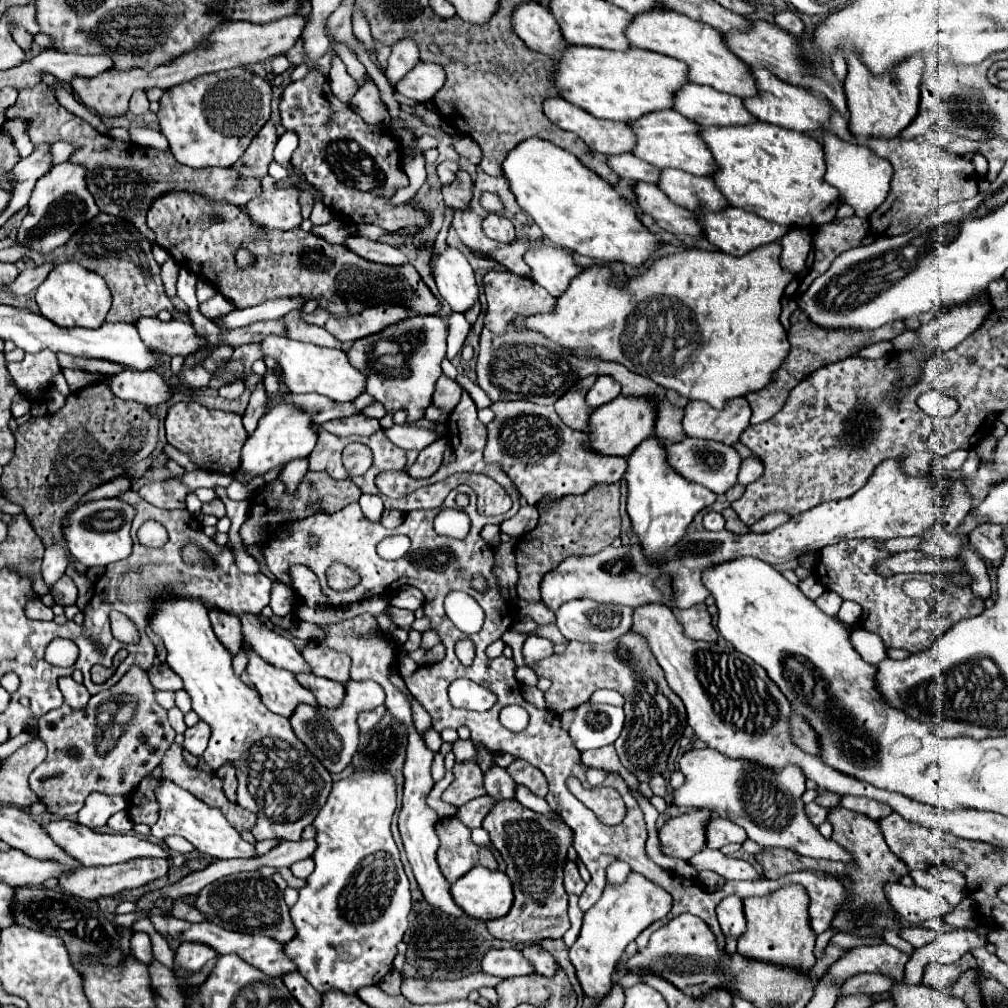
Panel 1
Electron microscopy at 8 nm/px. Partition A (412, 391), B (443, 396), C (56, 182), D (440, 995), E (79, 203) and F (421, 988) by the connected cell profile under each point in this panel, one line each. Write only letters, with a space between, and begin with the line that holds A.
A
B
C E
D F

